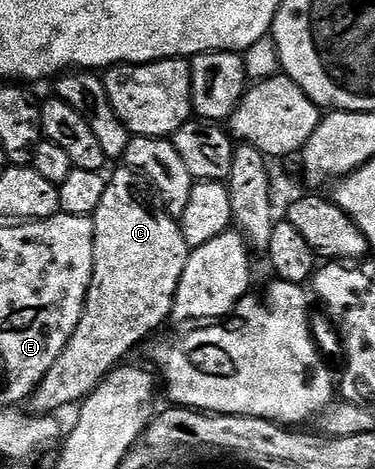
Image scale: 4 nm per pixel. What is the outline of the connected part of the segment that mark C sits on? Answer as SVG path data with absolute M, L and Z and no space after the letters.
M120 168L115 175L110 175L107 178L107 187L105 188L105 196L101 196L101 204L95 209L93 215L95 224L95 243L93 244L93 276L89 284L89 292L85 300L85 308L81 312L81 320L77 324L77 328L73 332L73 336L69 340L69 344L65 344L65 348L61 352L61 356L57 356L57 360L53 360L53 368L49 368L49 372L45 372L45 376L41 380L41 384L35 389L34 394L29 399L29 406L32 406L34 413L39 416L48 416L54 410L63 410L66 406L74 407L76 404L82 403L83 399L88 398L89 395L99 387L99 383L124 361L123 358L135 345L138 344L142 338L147 338L159 325L164 321L165 323L170 319L171 309L175 303L175 293L179 287L181 276L185 272L185 264L187 263L187 255L189 247L185 236L183 235L182 225L176 219L172 218L162 205L157 201L156 195L153 193L152 187L140 175L133 170Z

